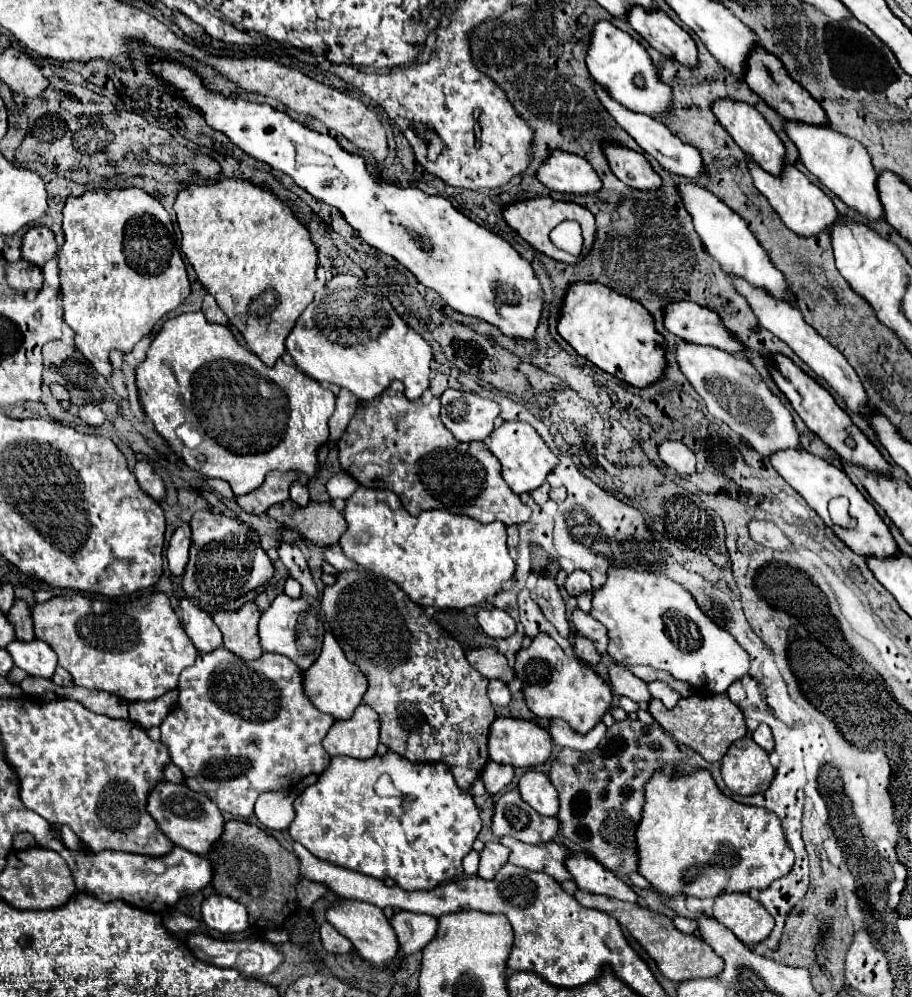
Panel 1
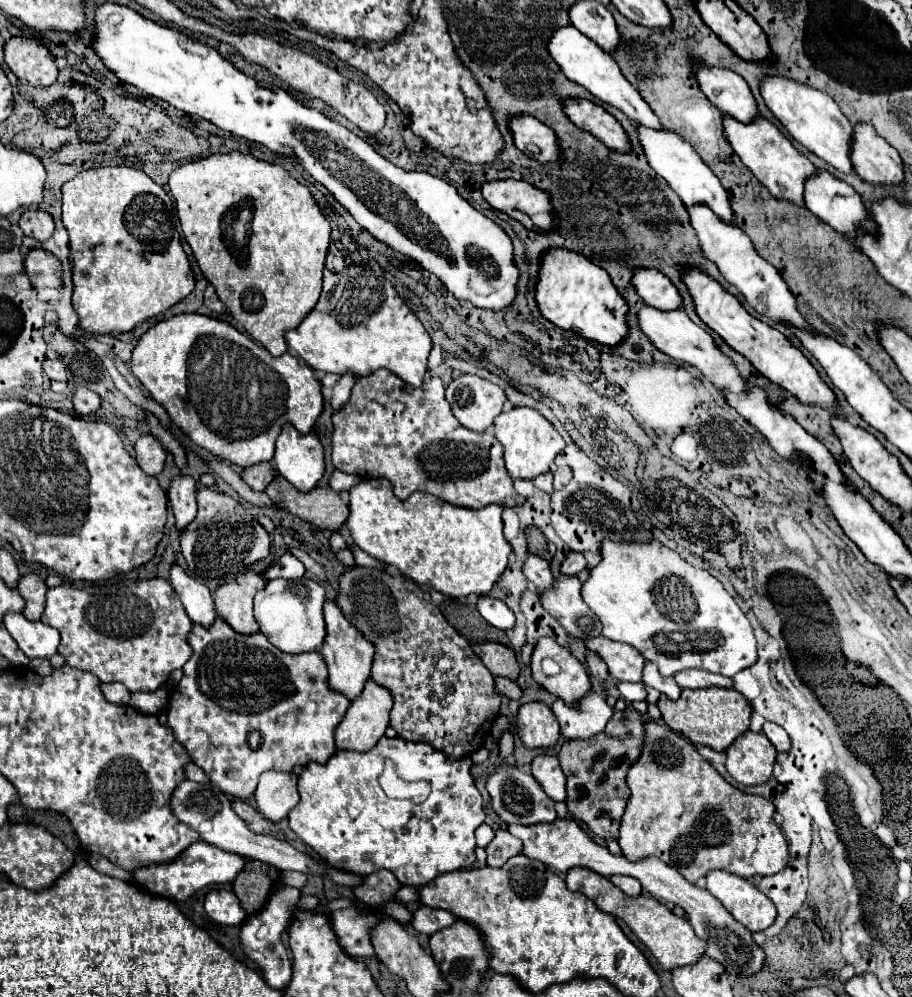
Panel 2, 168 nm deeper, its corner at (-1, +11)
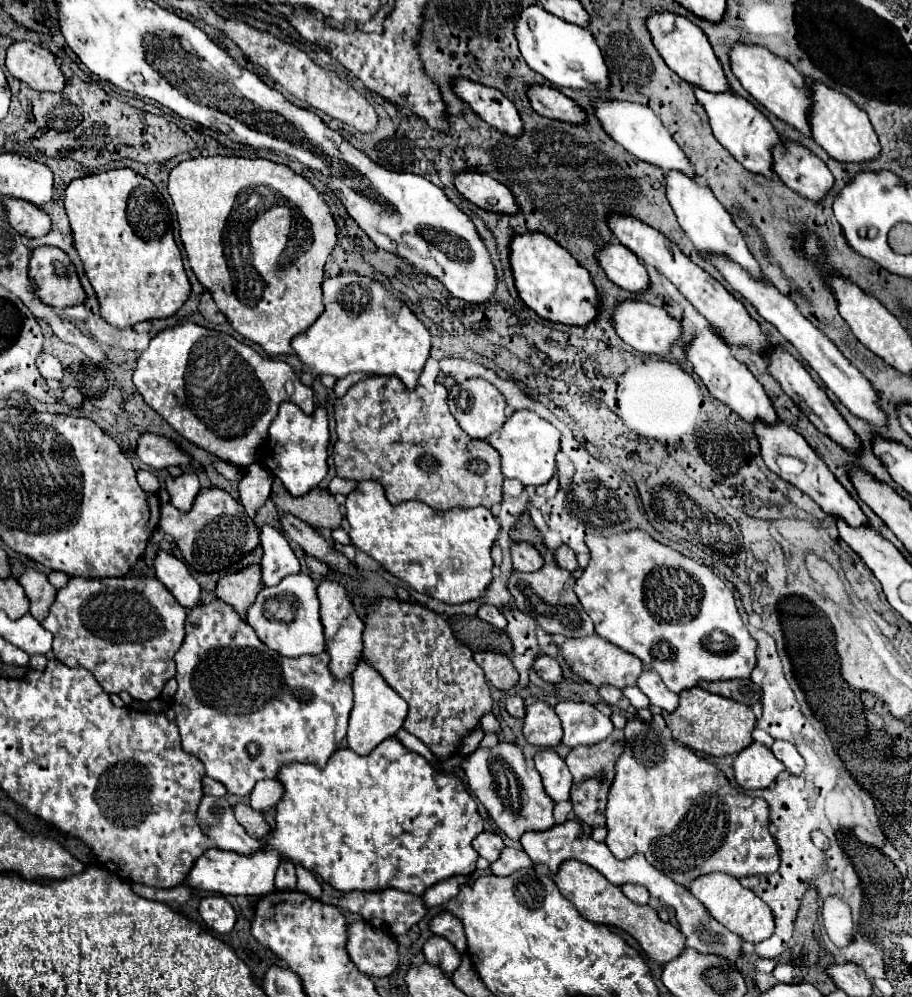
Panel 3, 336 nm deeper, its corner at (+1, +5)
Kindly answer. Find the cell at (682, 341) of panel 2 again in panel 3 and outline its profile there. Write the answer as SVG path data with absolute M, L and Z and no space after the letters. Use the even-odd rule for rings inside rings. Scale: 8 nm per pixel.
M626 302L620 304L614 312L614 328L616 334L634 350L642 354L656 354L660 358L666 358L672 352L674 342L680 342L682 338L682 326L676 318L672 318L664 308L652 306L648 302Z

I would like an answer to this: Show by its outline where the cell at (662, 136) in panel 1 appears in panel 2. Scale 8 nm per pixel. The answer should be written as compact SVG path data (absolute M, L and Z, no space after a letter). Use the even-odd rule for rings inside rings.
M572 24L570 26L562 26L560 30L556 30L552 34L552 38L548 40L548 54L552 54L552 60L560 66L560 70L564 72L564 76L568 80L578 82L580 86L584 86L598 100L620 108L632 122L638 122L642 126L656 128L656 130L662 128L658 118L656 118L656 114L640 98L638 90L634 90L634 86L622 76L622 72L620 72L618 64L614 62L614 58L608 52L600 50L600 46L596 46L596 42L592 42L590 38L580 34L580 30L576 30Z

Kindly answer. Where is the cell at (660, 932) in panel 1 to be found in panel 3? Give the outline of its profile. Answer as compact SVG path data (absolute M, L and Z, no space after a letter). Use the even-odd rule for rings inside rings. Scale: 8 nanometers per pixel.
M576 860L564 862L558 870L558 876L554 876L554 882L586 920L626 930L632 938L638 940L638 944L642 946L642 950L648 954L650 960L658 964L668 964L670 960L674 960L684 952L686 936L682 936L682 932L676 926L672 926L670 922L662 922L658 918L658 912L648 904L638 906L632 900L626 900L626 896L622 896L622 890L618 886L608 884L608 880L598 870L586 866L584 862Z

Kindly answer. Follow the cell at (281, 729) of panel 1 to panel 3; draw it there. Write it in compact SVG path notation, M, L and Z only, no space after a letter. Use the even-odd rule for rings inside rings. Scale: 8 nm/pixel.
M212 600L210 604L202 604L194 610L188 610L188 618L186 618L186 638L180 646L180 650L174 656L176 660L176 680L178 680L178 690L174 694L174 714L176 714L176 724L180 730L180 738L182 738L182 748L190 754L194 754L196 758L200 758L200 762L206 768L206 774L214 780L218 780L220 784L226 786L226 790L230 794L236 796L248 796L254 788L254 784L262 778L274 778L278 776L280 768L294 764L294 762L306 762L306 764L314 764L318 768L324 768L326 762L330 760L330 756L340 748L344 736L346 736L346 728L348 728L348 714L352 710L352 682L344 680L344 682L336 682L330 676L328 670L328 654L306 654L300 658L282 658L278 656L274 650L266 648L260 638L256 636L256 632L240 620L240 616L236 616L234 608L228 608L228 604L222 604L220 600Z

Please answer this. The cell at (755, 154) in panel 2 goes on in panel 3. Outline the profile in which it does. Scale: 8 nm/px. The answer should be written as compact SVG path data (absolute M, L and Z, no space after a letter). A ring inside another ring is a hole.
M694 88L694 94L698 98L698 102L704 106L708 118L710 118L710 126L712 132L716 136L716 140L748 170L754 174L760 174L768 180L780 180L774 172L774 158L772 158L772 150L776 148L774 144L782 144L780 134L774 130L774 126L768 122L768 118L756 110L748 100L732 94L732 92L724 92L724 94L710 94L704 92L700 88Z

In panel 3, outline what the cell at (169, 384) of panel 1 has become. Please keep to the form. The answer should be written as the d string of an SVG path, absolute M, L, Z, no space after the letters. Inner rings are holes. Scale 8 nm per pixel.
M192 322L160 330L150 340L150 346L136 360L134 386L178 434L182 434L198 448L204 448L206 452L238 468L246 468L252 462L258 462L268 428L278 416L282 402L294 402L298 408L302 408L304 414L314 414L316 410L312 388L302 384L290 364L264 358L252 346L238 342L230 334L216 332Z

